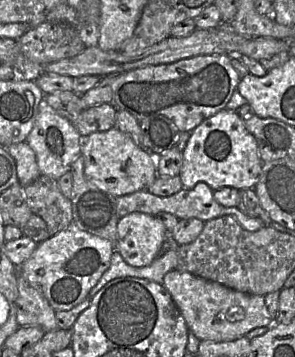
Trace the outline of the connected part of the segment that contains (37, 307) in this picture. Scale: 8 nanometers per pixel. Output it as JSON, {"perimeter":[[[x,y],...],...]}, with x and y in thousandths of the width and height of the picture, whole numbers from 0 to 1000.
{"perimeter":[[[54,748],[61,829],[54,896],[64,916],[125,913],[153,933],[197,922],[186,868],[163,843],[85,782],[71,748]]]}

